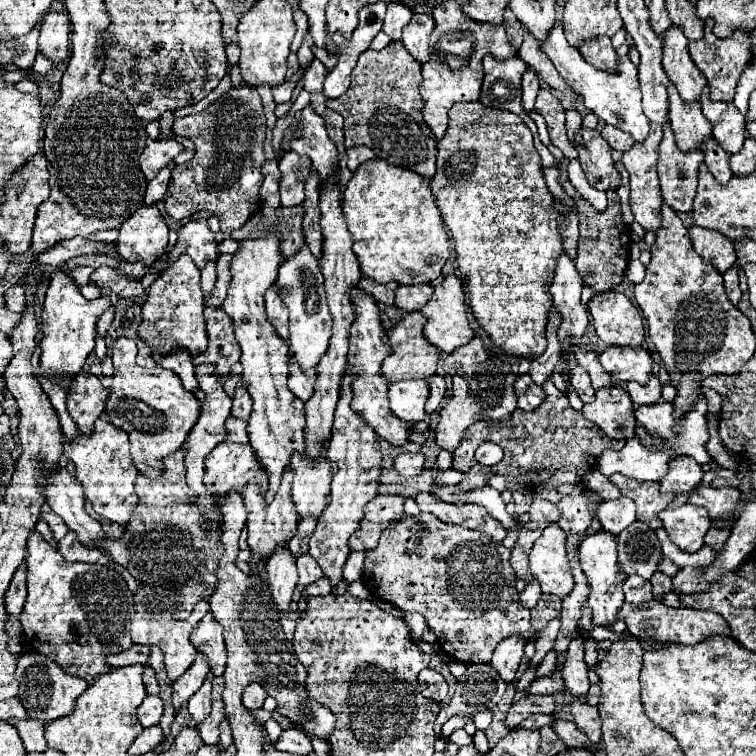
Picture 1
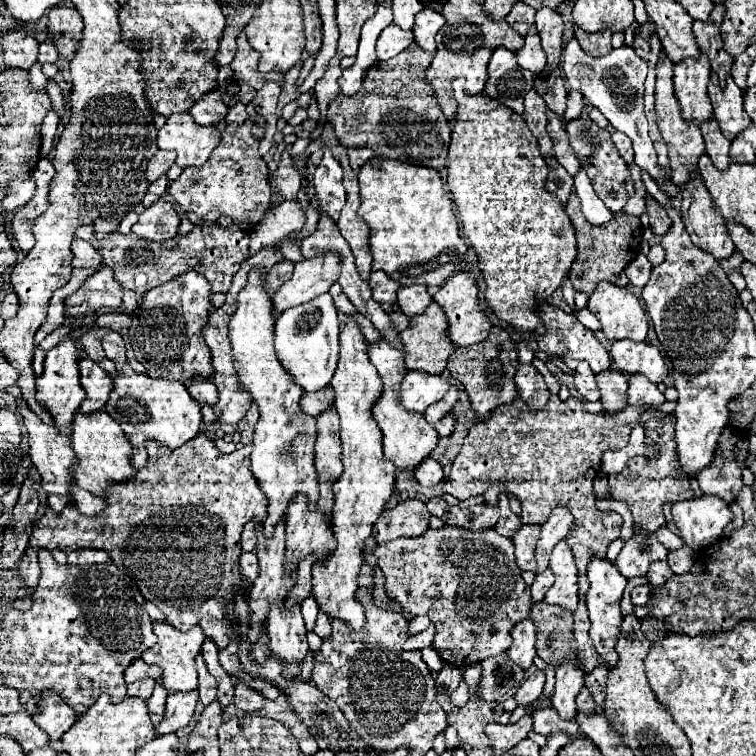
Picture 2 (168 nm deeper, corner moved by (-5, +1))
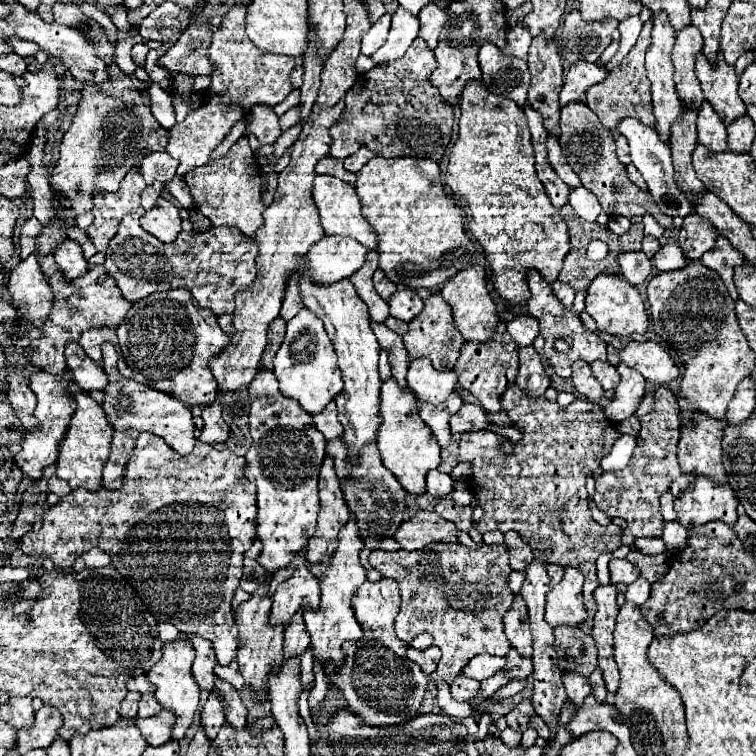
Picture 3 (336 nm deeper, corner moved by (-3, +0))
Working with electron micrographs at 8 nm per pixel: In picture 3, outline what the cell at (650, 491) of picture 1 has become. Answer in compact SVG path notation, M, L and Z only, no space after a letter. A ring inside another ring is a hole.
M667 386L655 390L653 412L641 416L639 442L631 456L631 462L617 472L603 472L595 484L595 504L607 516L619 516L627 520L627 530L623 532L623 544L629 544L641 536L661 536L663 516L659 510L659 498L663 492L671 492L675 498L681 496L689 484L695 480L693 474L685 474L677 462L677 444L681 436L681 420L675 404L675 394Z

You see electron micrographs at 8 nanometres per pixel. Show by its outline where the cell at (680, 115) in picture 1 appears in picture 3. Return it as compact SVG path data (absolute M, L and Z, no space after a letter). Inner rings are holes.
M687 26L675 36L675 48L673 48L673 66L675 66L675 84L681 102L685 106L699 110L705 94L701 90L701 84L695 76L695 58L703 48L703 38L695 26Z

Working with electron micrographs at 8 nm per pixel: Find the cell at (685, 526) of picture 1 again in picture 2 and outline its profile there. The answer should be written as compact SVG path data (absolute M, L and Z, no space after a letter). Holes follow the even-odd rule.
M701 495L697 499L673 503L671 513L681 539L693 551L717 543L725 525L733 519L729 505L715 495Z

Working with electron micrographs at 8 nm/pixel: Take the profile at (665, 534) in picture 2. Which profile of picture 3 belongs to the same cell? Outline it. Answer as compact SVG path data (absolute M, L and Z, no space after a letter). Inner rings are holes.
M637 538L637 540L635 540L635 546L637 546L641 552L649 554L649 556L655 556L655 554L665 552L665 542L663 542L663 538Z

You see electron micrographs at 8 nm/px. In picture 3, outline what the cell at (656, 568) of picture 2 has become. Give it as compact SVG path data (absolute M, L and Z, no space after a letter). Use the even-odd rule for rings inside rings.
M631 550L629 554L627 554L627 560L629 562L633 562L635 566L639 566L639 570L641 570L641 576L647 580L647 582L657 582L657 580L661 580L665 574L667 574L667 570L669 570L669 556L667 554L657 554L657 556L645 556L645 554L641 554L639 550Z

